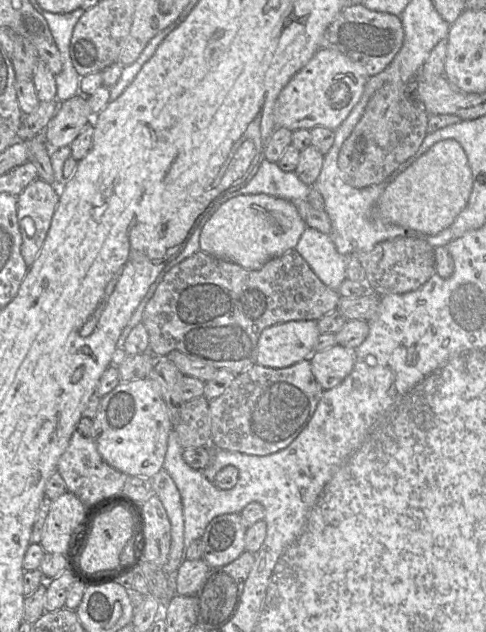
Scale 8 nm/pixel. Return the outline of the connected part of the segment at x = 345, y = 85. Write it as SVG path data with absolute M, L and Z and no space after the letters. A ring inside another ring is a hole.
M319 48L279 93L273 112L276 128L284 127L294 132L298 129L311 130L322 126L335 131L361 99L367 80L368 78L358 71L358 66L349 57L334 49Z

